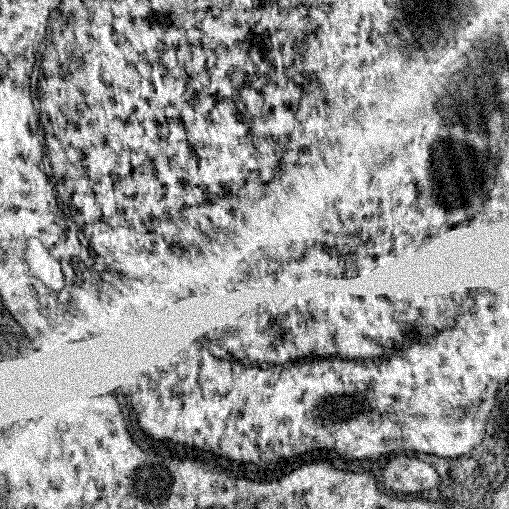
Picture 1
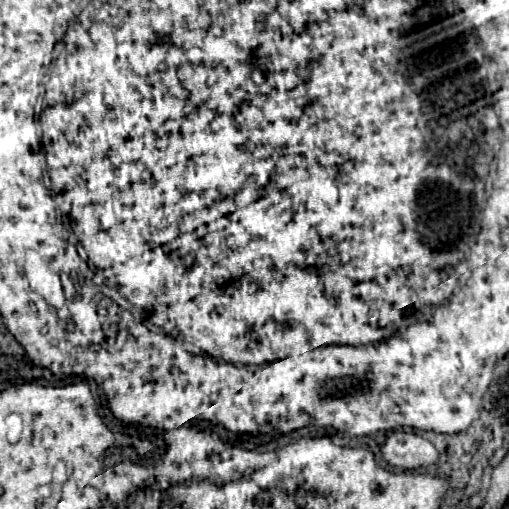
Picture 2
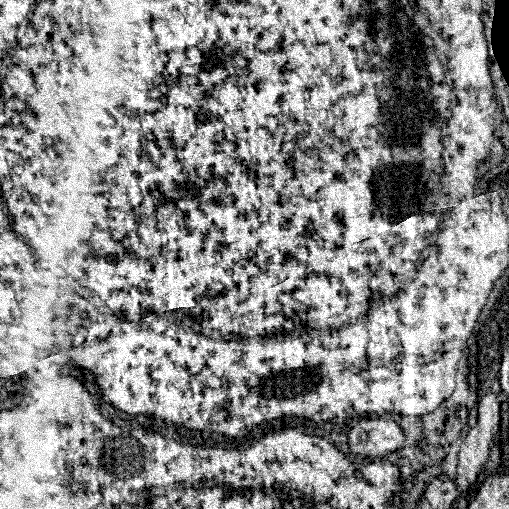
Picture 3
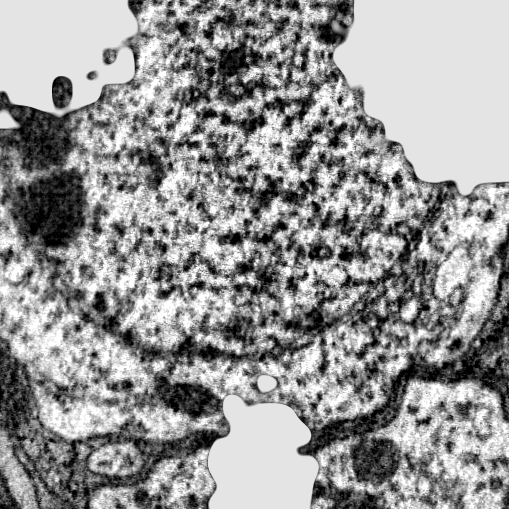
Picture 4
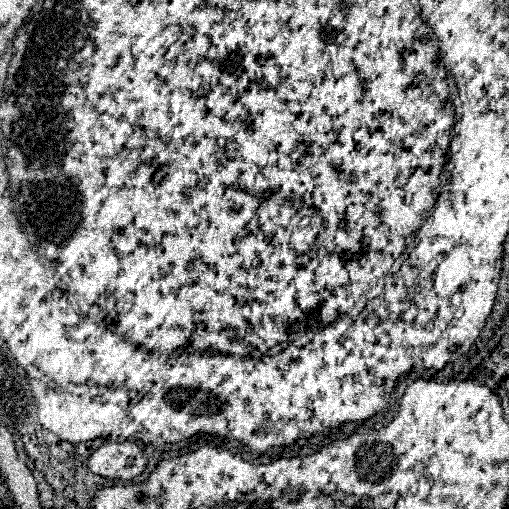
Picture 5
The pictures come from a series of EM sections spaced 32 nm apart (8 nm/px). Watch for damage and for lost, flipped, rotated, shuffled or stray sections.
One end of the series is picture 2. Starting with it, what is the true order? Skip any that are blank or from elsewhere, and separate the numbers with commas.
2, 1, 4, 5, 3

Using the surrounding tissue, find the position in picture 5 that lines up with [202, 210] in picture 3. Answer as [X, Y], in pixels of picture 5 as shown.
[252, 216]

